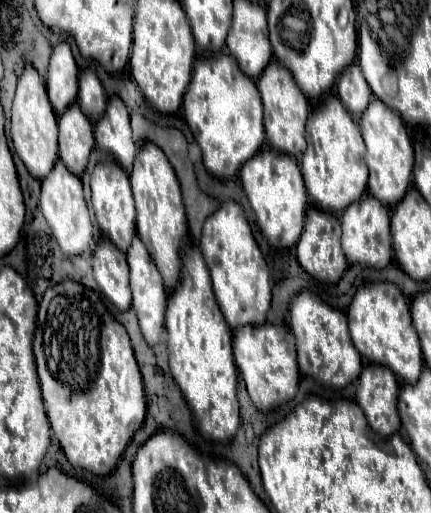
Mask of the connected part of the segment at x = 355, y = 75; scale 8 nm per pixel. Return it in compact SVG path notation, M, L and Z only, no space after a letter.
M350 64L338 78L338 96L342 100L342 104L346 106L346 110L352 116L360 116L366 106L372 100L372 90L366 84L360 66L358 64Z

